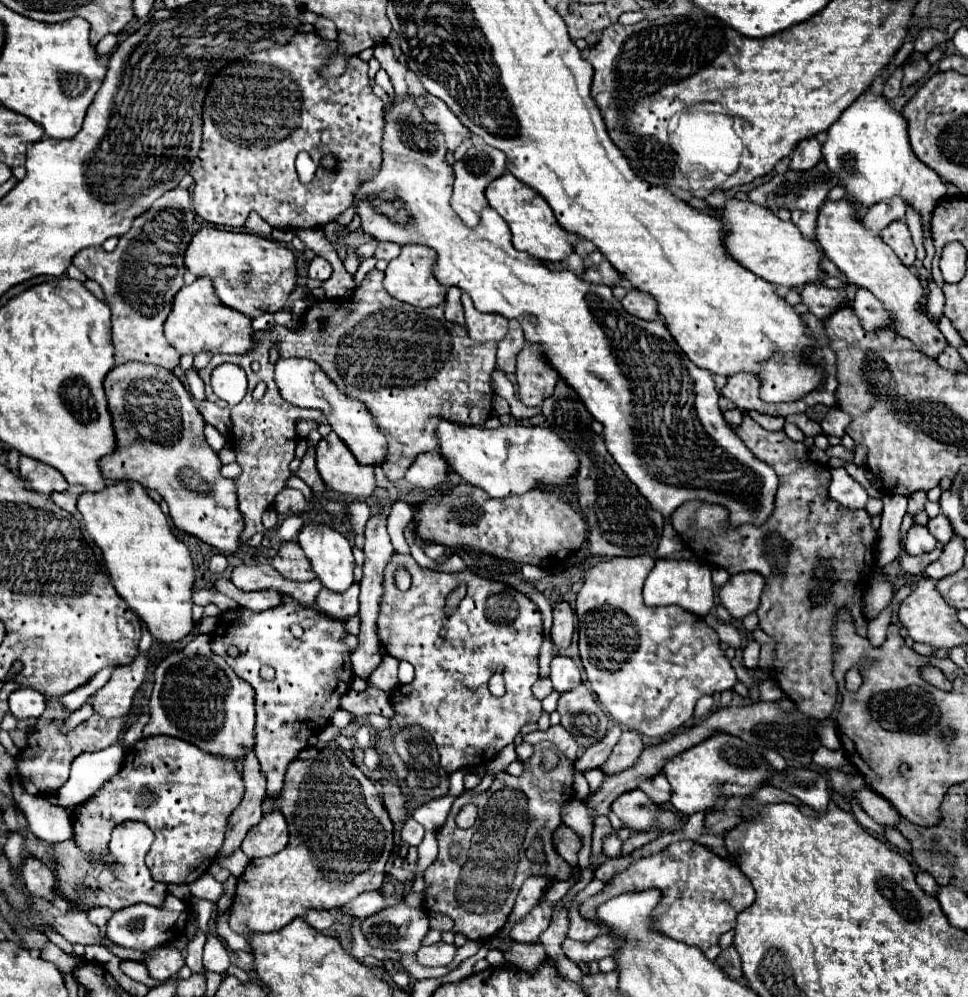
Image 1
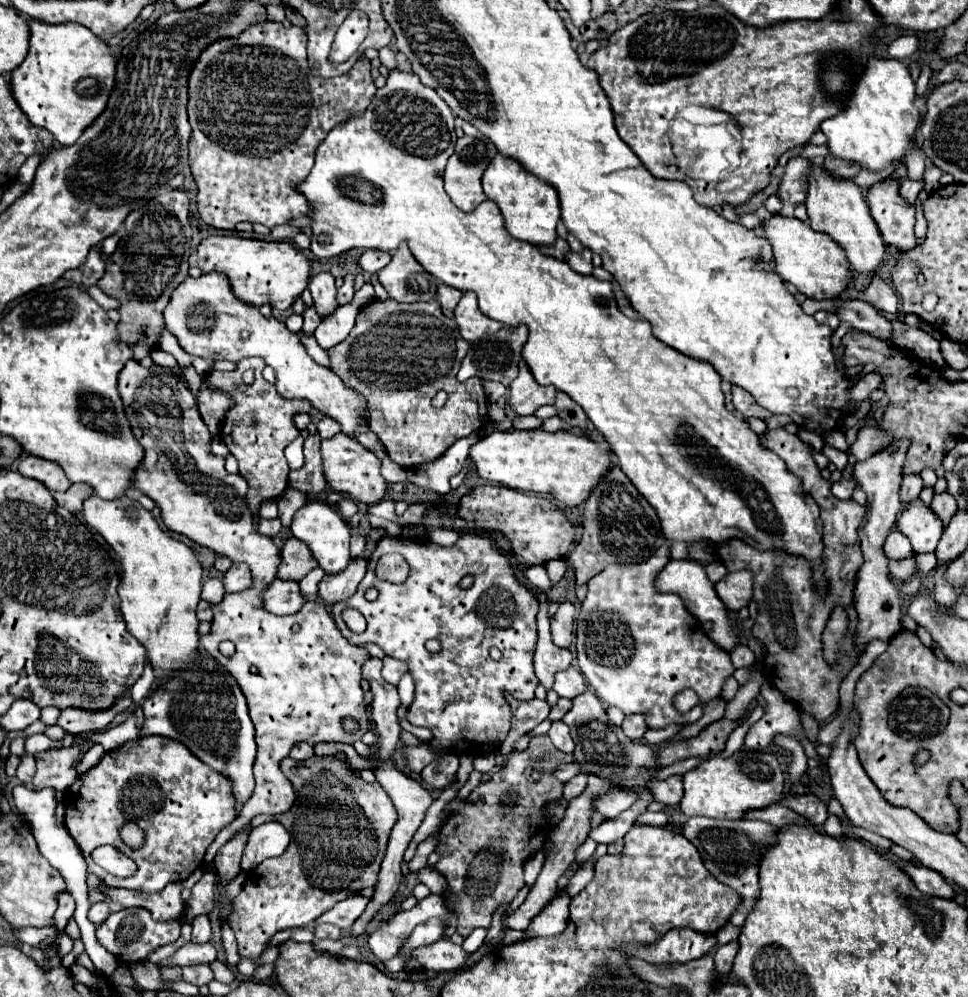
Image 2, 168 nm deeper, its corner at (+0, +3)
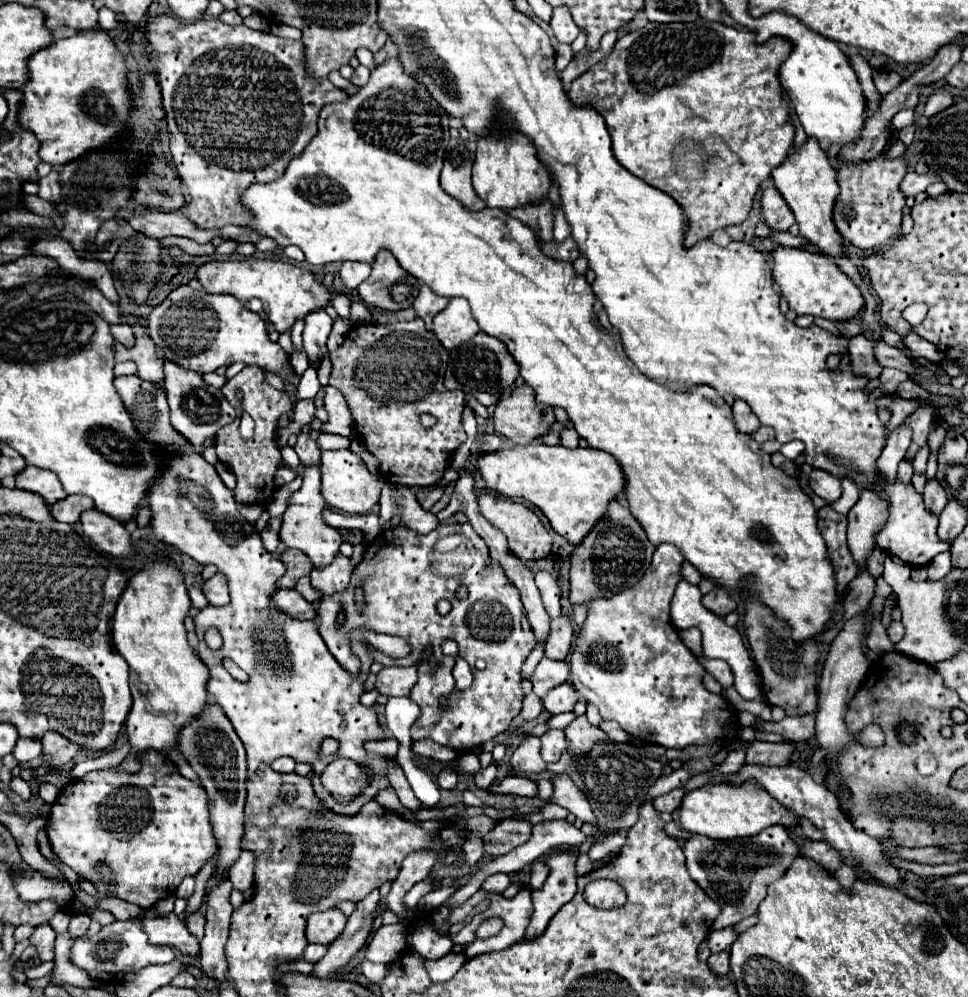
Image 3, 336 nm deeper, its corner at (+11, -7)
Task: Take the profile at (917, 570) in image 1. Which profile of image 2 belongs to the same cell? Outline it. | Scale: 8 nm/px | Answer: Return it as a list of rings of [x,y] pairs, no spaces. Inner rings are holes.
[[[908,557],[908,559],[900,559],[900,561],[890,561],[890,571],[892,571],[892,577],[894,579],[900,579],[900,581],[906,581],[910,579],[914,573],[916,573],[916,563],[914,563],[914,557]]]

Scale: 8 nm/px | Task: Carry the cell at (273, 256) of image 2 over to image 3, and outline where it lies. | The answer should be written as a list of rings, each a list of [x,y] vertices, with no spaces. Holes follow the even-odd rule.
[[[251,257],[241,261],[209,261],[197,267],[197,281],[203,285],[205,291],[229,293],[241,303],[249,303],[249,299],[253,297],[261,299],[269,321],[279,333],[291,329],[295,319],[303,319],[307,313],[321,309],[329,303],[329,291],[315,281],[311,271],[287,261]]]

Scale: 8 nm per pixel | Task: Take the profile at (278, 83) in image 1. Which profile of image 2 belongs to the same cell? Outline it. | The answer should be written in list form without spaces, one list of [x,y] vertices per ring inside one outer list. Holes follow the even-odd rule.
[[[256,23],[238,37],[226,37],[208,45],[190,71],[188,121],[192,135],[188,141],[188,163],[198,187],[198,213],[206,225],[232,231],[236,223],[262,223],[276,227],[298,215],[308,215],[306,197],[294,187],[308,177],[314,165],[314,153],[326,133],[354,113],[362,113],[376,93],[370,77],[370,61],[362,57],[340,77],[314,77],[306,63],[306,31],[302,27],[286,29],[282,23]]]

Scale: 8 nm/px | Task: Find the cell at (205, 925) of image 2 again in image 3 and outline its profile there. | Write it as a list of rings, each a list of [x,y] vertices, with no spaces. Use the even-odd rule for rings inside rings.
[[[197,911],[195,915],[187,915],[185,917],[185,925],[187,925],[187,929],[201,941],[203,939],[203,925],[205,925],[205,919],[203,919],[203,915]]]

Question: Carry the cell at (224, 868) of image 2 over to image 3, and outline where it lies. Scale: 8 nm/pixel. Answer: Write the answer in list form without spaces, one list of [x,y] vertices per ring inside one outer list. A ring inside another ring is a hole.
[[[223,877],[221,881],[211,887],[207,893],[207,905],[205,905],[205,937],[201,941],[201,969],[205,975],[213,979],[227,979],[227,961],[225,961],[225,941],[229,935],[229,919],[233,913],[233,907],[229,903],[229,893],[233,885],[229,877]]]

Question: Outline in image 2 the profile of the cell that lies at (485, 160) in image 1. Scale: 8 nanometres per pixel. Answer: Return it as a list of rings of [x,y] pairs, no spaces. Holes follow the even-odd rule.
[[[460,137],[458,143],[456,143],[456,151],[454,155],[448,159],[448,165],[446,165],[446,171],[444,171],[444,183],[446,183],[446,193],[450,195],[452,203],[456,207],[460,207],[462,211],[472,211],[476,205],[480,205],[482,201],[486,201],[486,195],[482,191],[482,185],[480,185],[480,177],[484,173],[484,169],[488,167],[488,163],[494,159],[496,155],[496,147],[492,141],[488,139],[480,139],[480,137]]]

